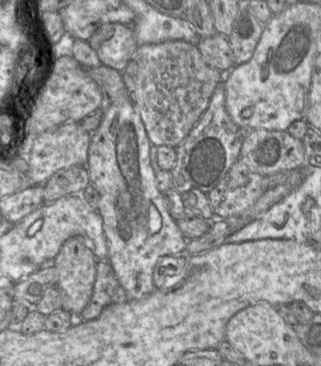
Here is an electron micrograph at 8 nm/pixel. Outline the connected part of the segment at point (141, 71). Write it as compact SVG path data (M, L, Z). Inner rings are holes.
M170 40L139 44L122 72L128 97L141 116L152 145L178 147L203 113L224 73L209 67L196 44Z

